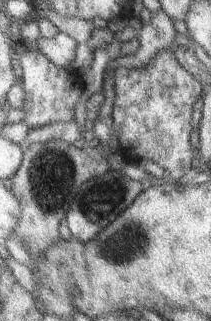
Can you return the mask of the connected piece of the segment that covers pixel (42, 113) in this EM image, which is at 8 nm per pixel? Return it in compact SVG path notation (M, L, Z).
M18 43L16 45L17 52L17 73L20 77L20 86L23 88L23 103L20 110L24 111L24 119L20 122L25 122L32 130L34 127L41 127L42 125L58 122L58 121L72 121L74 104L78 100L80 91L83 89L82 80L77 77L74 70L68 70L64 67L54 66L40 51L35 48L25 48Z

